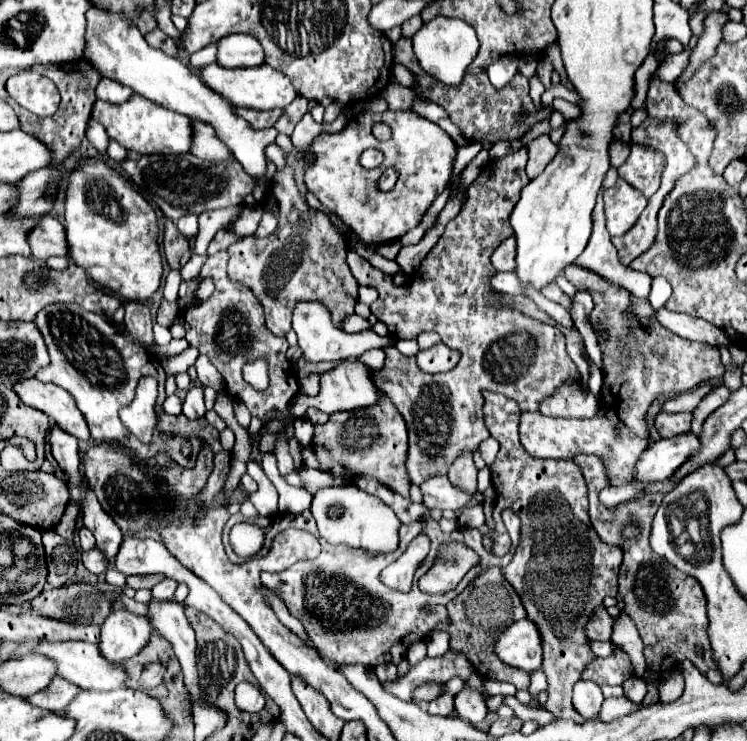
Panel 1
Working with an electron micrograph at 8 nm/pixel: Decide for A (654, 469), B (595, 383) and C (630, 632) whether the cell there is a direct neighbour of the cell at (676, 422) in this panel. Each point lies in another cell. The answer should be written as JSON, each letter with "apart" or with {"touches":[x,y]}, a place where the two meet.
{"A":{"touches":[675,435]},"B":"apart","C":"apart"}

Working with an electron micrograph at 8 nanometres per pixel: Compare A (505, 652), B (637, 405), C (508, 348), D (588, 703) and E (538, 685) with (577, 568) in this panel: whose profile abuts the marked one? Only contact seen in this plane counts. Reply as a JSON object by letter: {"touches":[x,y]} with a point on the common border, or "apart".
{"A":{"touches":[541,638]},"B":{"touches":[532,455]},"C":{"touches":[484,403]},"D":{"touches":[573,704]},"E":{"touches":[546,678]}}

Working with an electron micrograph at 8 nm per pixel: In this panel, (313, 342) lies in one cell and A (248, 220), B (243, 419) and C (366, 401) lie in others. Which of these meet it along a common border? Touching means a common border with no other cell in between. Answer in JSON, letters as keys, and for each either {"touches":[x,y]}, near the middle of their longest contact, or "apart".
{"A":"apart","B":"apart","C":{"touches":[351,358]}}

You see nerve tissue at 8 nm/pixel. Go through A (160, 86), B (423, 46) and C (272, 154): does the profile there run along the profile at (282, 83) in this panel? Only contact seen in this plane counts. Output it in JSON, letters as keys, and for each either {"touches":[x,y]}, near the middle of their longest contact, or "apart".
{"A":{"touches":[214,89]},"B":"apart","C":"apart"}

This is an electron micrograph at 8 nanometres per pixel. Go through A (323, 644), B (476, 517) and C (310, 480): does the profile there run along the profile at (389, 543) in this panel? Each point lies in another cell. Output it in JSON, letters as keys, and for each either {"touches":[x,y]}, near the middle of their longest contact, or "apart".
{"A":{"touches":[365,550]},"B":"apart","C":{"touches":[330,486]}}

